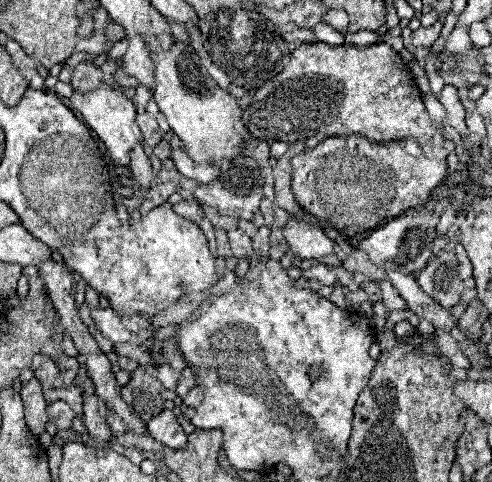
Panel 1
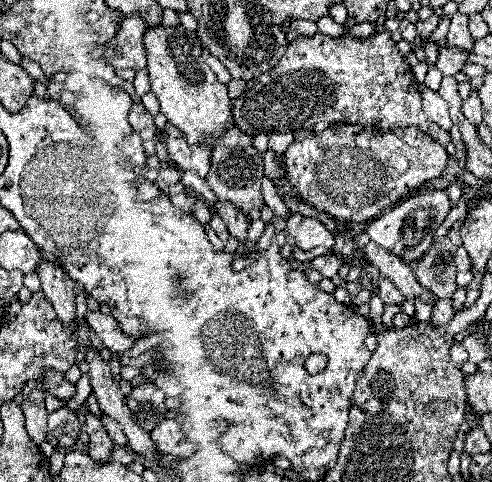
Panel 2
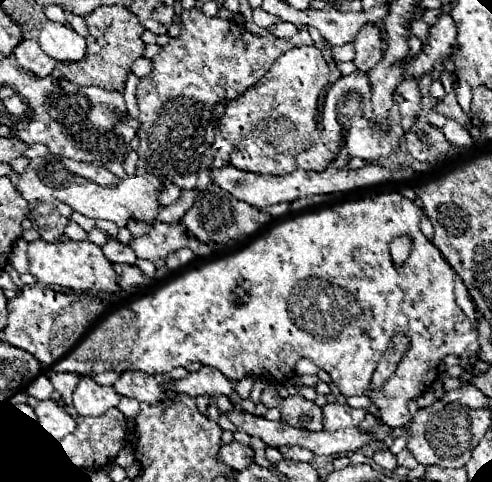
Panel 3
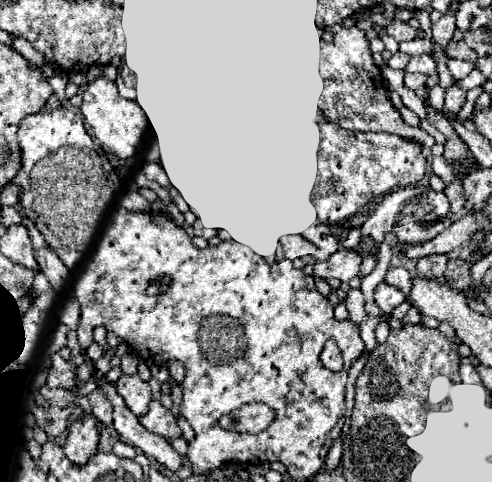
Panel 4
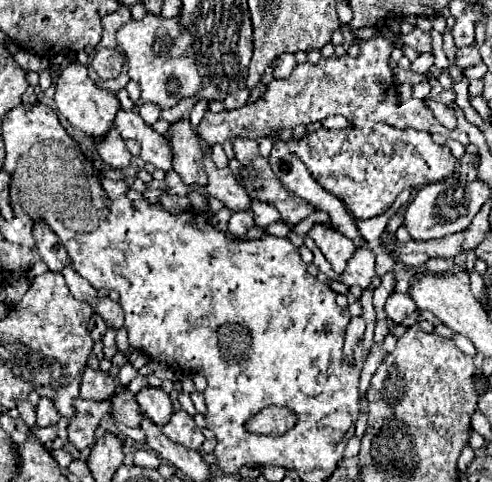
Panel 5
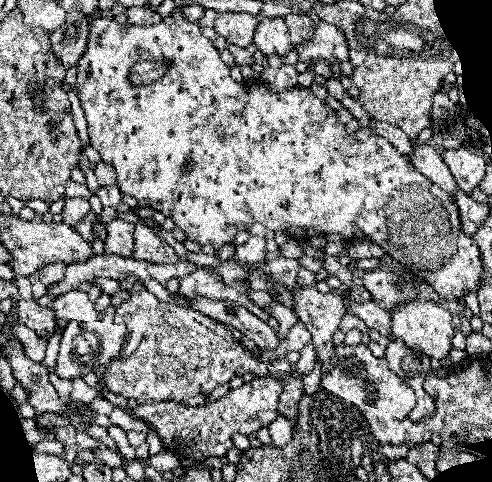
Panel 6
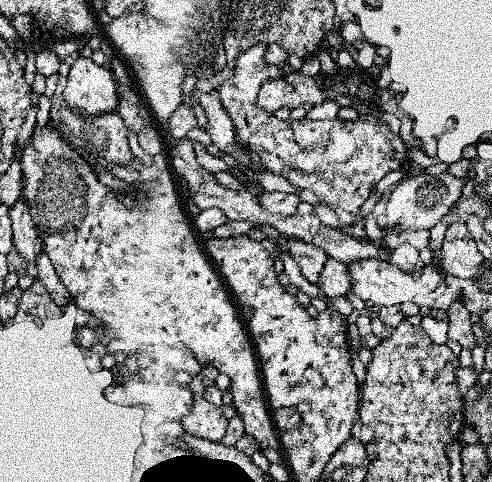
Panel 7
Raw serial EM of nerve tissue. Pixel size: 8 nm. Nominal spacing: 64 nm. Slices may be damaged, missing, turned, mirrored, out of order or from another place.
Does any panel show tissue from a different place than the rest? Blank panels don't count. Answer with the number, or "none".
none

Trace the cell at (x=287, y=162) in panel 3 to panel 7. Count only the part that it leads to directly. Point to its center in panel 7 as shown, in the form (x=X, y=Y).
(x=340, y=160)

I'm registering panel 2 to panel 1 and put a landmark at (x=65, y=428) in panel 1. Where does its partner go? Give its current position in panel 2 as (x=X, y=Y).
(x=67, y=437)

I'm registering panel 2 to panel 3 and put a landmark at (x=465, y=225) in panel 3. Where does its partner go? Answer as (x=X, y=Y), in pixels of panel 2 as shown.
(x=387, y=394)

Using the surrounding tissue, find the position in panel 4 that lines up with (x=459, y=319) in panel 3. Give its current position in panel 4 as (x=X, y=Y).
(x=318, y=445)

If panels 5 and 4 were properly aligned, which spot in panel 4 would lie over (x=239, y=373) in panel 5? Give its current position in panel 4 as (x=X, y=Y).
(x=222, y=368)

